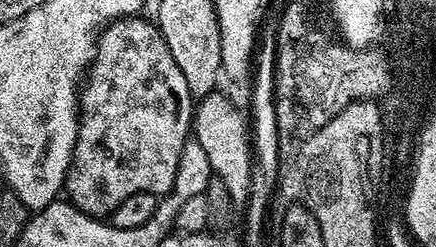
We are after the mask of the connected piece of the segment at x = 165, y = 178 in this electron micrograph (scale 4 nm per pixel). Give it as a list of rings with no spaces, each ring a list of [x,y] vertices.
[[[143,17],[117,19],[98,32],[90,75],[91,80],[82,84],[77,99],[79,128],[67,170],[65,195],[71,198],[70,206],[82,214],[107,217],[133,193],[162,197],[171,190],[182,147],[192,130],[193,98],[162,33],[154,22],[146,23]]]

